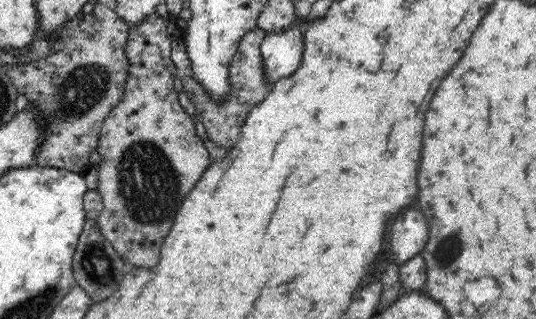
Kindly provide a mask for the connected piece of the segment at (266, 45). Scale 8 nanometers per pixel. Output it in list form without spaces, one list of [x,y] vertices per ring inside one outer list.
[[[297,19],[290,27],[268,33],[260,50],[265,68],[265,78],[271,84],[289,77],[297,71],[303,60],[303,21]]]

